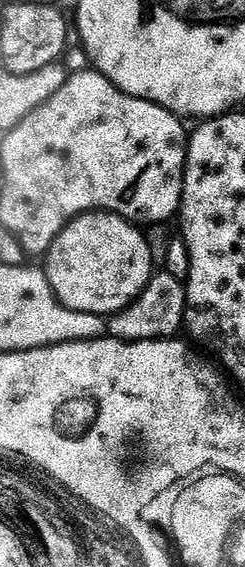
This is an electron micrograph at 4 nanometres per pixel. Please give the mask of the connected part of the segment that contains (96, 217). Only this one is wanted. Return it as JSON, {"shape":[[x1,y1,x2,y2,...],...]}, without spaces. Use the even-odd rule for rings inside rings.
{"shape":[[99,210,86,212,69,222,48,247,44,262,42,271,64,305,70,310,82,310,105,318,132,303,154,274,144,232,115,212]]}

